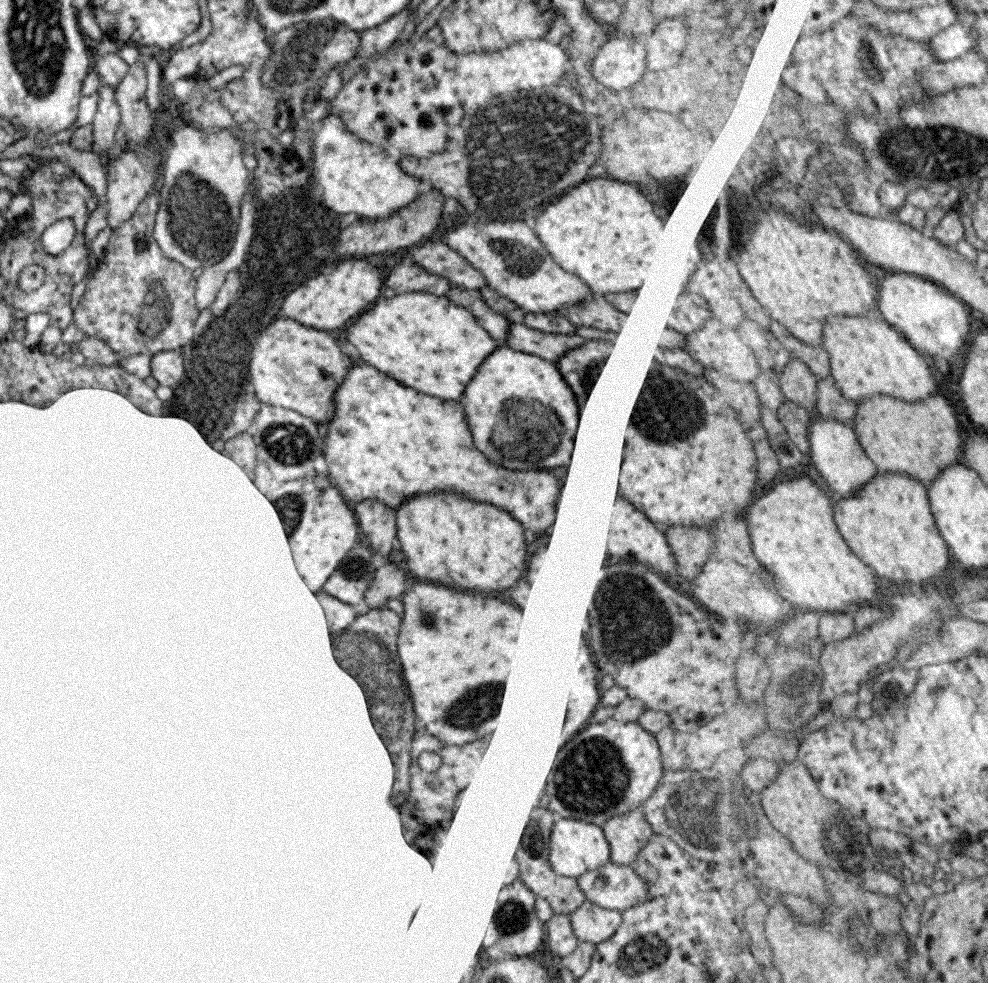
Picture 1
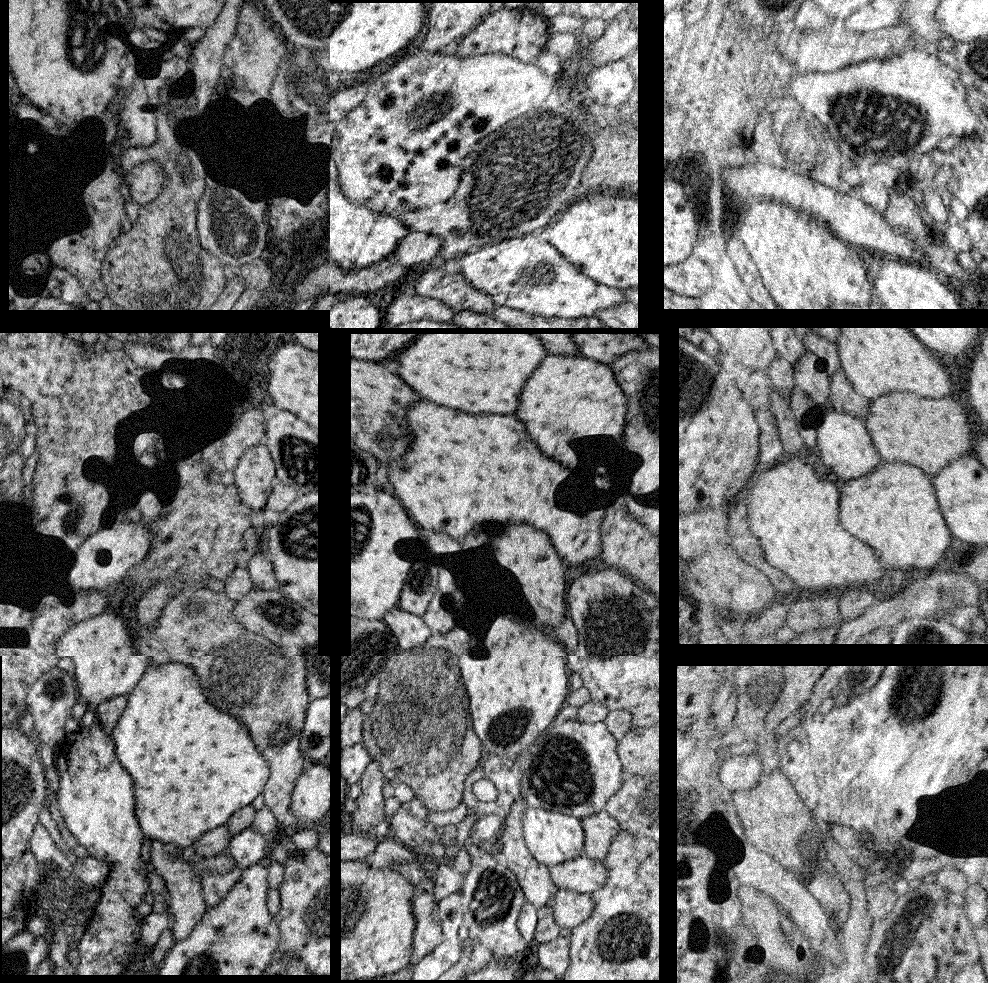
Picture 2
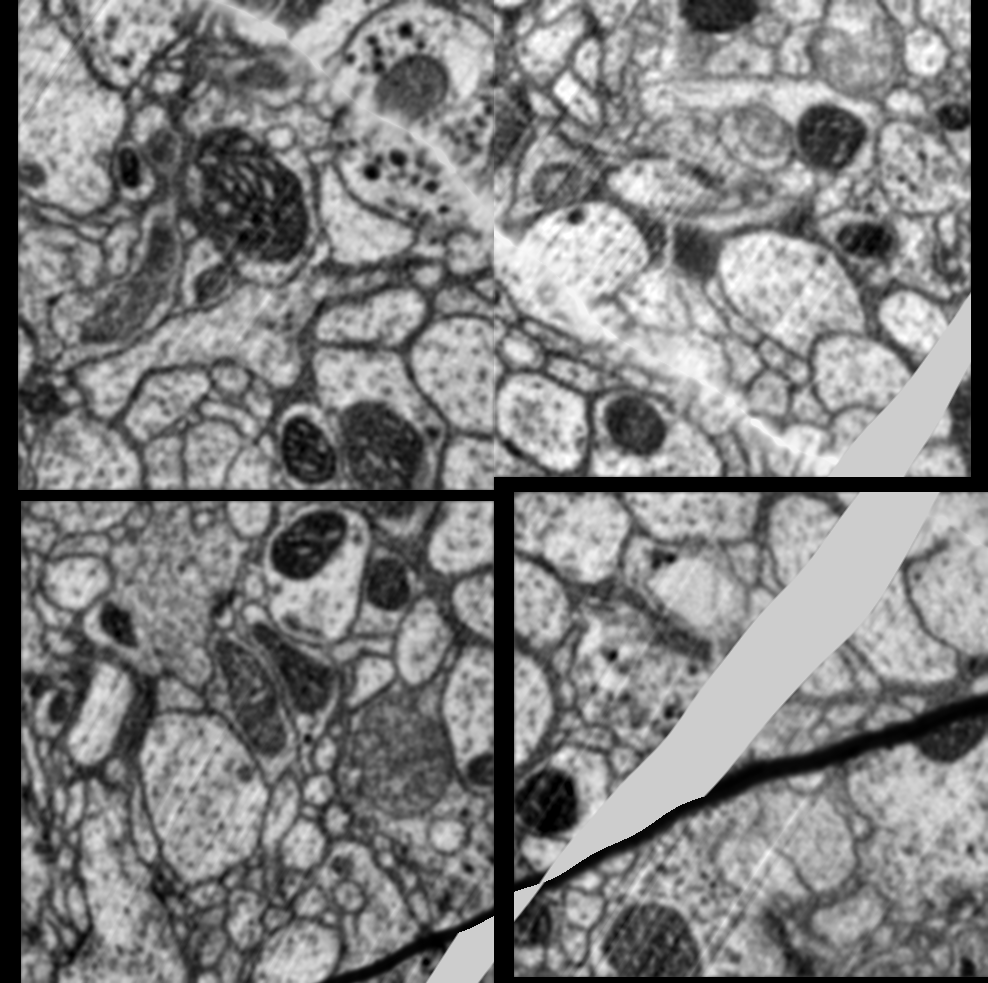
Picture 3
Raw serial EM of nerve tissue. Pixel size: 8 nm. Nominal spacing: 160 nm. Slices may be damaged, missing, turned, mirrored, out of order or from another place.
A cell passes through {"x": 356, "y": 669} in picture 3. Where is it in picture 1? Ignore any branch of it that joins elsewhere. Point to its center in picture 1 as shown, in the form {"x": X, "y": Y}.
{"x": 331, "y": 615}

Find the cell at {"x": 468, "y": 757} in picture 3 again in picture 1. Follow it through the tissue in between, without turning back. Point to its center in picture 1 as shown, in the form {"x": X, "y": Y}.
{"x": 472, "y": 661}

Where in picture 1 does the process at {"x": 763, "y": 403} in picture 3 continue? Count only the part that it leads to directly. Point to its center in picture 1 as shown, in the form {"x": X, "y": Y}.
{"x": 800, "y": 384}

